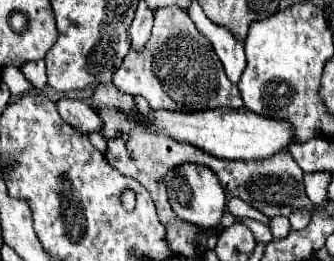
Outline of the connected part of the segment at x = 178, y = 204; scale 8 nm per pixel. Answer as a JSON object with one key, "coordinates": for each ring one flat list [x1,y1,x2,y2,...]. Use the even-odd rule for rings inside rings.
{"coordinates":[[183,163,177,169,171,169,165,175,163,183,167,187,169,203,181,219,185,219,187,223,193,223,197,227,203,227,203,229,215,229,221,225,221,217,223,217,225,203,227,203,227,193,225,193,225,189,221,189,221,183,211,169,207,169,205,165]]}

